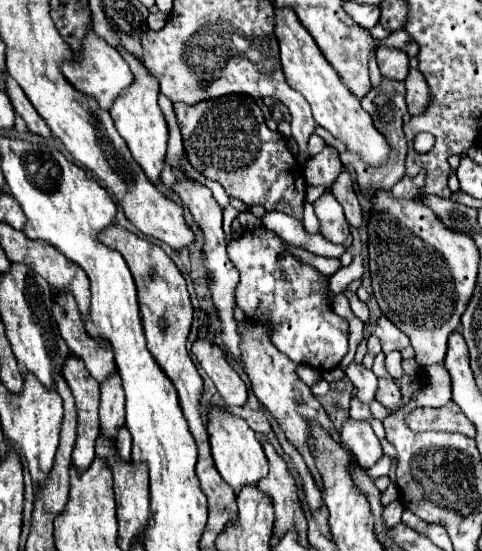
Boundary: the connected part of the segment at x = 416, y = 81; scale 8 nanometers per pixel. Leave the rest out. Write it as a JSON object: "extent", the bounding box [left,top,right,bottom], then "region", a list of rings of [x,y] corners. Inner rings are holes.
{"extent":[406,69,430,115],"region":[[[410,69],[406,77],[406,103],[408,103],[408,113],[410,115],[420,115],[430,101],[428,85],[424,75],[418,69]]]}

